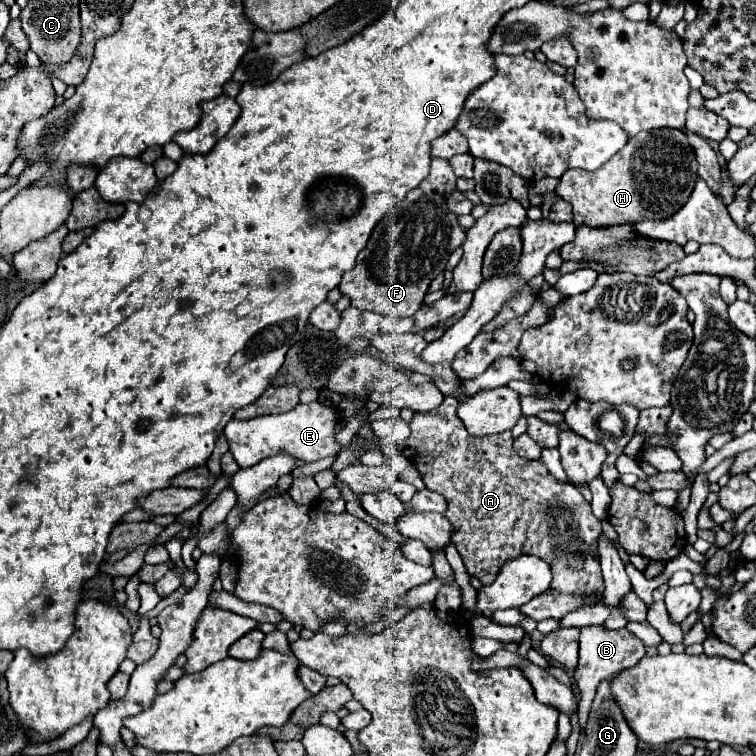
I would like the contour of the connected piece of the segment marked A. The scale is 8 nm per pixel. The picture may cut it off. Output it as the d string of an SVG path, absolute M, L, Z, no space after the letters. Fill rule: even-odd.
M447 396L439 408L431 412L415 414L413 420L409 422L411 434L401 446L379 436L375 436L375 440L369 440L357 434L361 450L377 448L383 456L391 456L393 450L399 450L403 452L405 458L415 462L415 468L419 470L425 486L447 498L449 510L445 516L453 524L455 548L459 550L467 572L471 576L477 576L483 582L483 586L489 586L497 578L501 566L507 560L517 558L521 554L533 554L547 560L547 564L551 566L551 572L553 572L553 580L549 586L551 590L585 596L597 602L603 594L603 578L601 578L601 566L597 556L601 522L593 516L589 502L573 484L557 482L551 476L551 472L547 472L547 466L541 460L535 462L535 460L523 460L521 456L515 456L511 432L485 436L483 440L475 440L473 436L467 436L467 430L463 428L463 424L459 424L459 418L455 416L457 406L459 406L459 400L453 396ZM589 556L595 558L595 580L583 580L581 578L583 572L579 572L581 562L585 562Z

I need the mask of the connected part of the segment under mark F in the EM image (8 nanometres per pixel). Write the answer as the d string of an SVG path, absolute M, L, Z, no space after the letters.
M443 158L431 160L429 176L411 190L371 232L367 246L359 252L353 270L343 274L341 294L351 298L351 306L375 314L413 316L427 294L429 284L445 270L453 250L457 250L467 232L459 226L457 214L447 208L447 198L455 192L455 172Z

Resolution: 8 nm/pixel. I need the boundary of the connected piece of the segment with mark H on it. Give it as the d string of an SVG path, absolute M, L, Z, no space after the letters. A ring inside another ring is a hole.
M659 128L659 130L649 130L649 132L639 132L635 138L631 138L631 142L621 150L621 152L617 152L611 160L607 160L599 170L595 170L595 172L587 172L587 170L567 170L563 176L561 176L561 180L559 180L559 186L555 188L555 196L559 196L561 200L565 200L565 202L569 202L571 206L573 206L573 214L575 214L575 226L579 228L579 226L589 226L589 228L607 228L607 226L615 226L615 224L637 224L639 220L665 220L665 218L669 218L669 216L673 216L679 208L683 208L685 204L687 204L687 200L689 200L689 196L691 196L691 192L693 192L693 186L695 186L695 182L697 182L697 164L695 164L695 154L691 152L691 148L687 146L687 138L683 136L683 132L681 130L673 130L673 128ZM643 184L651 190L651 200L653 202L649 202L649 204L645 204L645 194L643 194ZM657 190L661 190L661 192L667 192L667 194L671 194L671 200L673 198L677 198L677 202L671 202L671 200L661 200L655 192Z

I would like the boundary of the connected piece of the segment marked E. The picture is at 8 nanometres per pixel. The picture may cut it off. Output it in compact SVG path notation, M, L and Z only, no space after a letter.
M319 402L297 404L293 410L285 414L269 414L251 420L231 420L225 426L225 438L229 442L229 452L233 454L239 468L251 468L259 460L273 456L275 452L293 452L299 460L315 462L327 456L335 456L339 452L339 444L335 442L335 424L339 416L335 408L321 406Z

